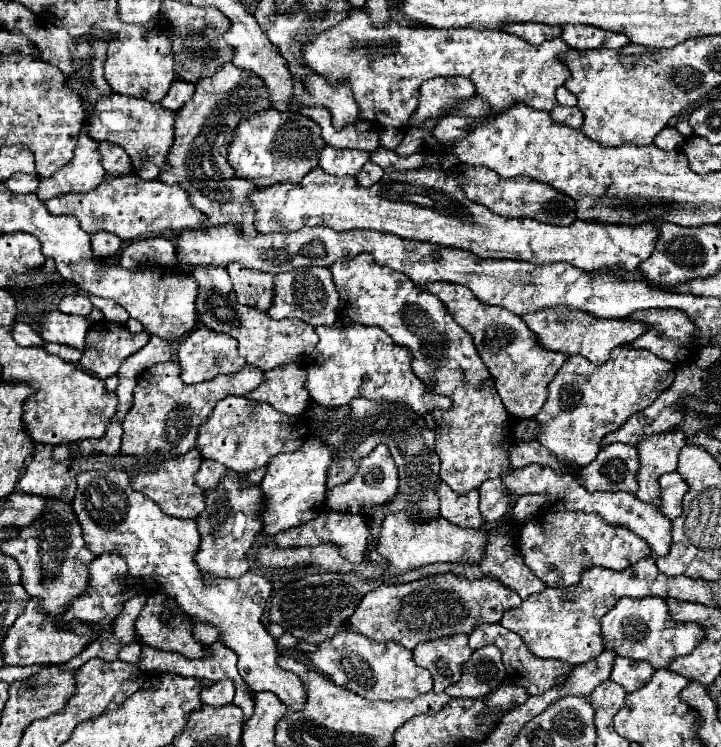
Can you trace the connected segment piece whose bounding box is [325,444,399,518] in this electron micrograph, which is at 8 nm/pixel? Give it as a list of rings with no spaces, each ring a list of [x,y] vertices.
[[[379,444],[369,456],[365,456],[359,464],[357,474],[343,486],[333,488],[331,492],[327,492],[327,510],[333,512],[349,512],[349,514],[359,514],[359,516],[369,516],[371,510],[377,504],[383,504],[387,500],[391,500],[397,494],[399,488],[399,476],[397,476],[397,466],[391,458],[391,452],[385,444]]]

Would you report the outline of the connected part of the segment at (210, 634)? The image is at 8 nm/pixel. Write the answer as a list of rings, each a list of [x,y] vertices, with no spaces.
[[[193,622],[193,634],[195,634],[195,638],[197,638],[199,642],[203,642],[203,644],[213,644],[213,642],[217,642],[217,638],[219,638],[217,628],[207,626],[207,624],[197,624],[197,622]]]

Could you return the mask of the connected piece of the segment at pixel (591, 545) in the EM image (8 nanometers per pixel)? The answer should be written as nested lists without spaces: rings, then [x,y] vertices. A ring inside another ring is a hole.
[[[545,512],[521,526],[521,546],[525,564],[547,586],[563,588],[579,582],[587,566],[601,566],[609,570],[625,570],[631,564],[647,558],[651,550],[647,542],[633,534],[629,528],[603,522],[595,512]]]

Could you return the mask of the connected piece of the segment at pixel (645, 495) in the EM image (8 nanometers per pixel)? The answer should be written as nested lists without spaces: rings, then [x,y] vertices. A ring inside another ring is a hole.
[[[661,432],[637,444],[641,468],[637,474],[639,490],[635,496],[641,502],[653,504],[653,506],[661,504],[659,476],[665,472],[677,470],[677,456],[683,446],[685,446],[683,432]]]

